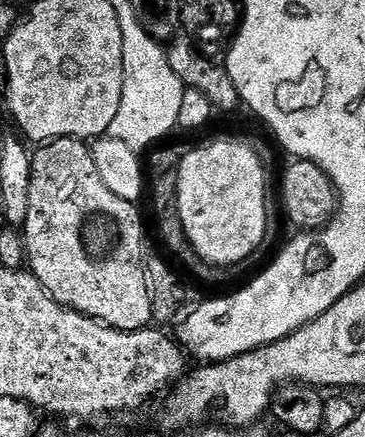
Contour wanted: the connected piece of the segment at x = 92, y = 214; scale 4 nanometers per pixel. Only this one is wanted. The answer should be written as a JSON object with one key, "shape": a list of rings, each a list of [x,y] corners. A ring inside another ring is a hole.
{"shape":[[[51,139],[32,155],[32,181],[24,228],[29,270],[61,307],[71,307],[117,331],[145,331],[154,314],[142,251],[142,215],[133,203],[116,197],[96,169],[94,152],[80,139]]]}

